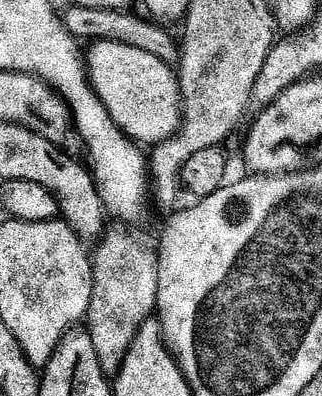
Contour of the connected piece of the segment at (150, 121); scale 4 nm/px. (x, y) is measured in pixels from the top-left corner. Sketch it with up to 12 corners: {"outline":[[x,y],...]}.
{"outline":[[95,41],[90,88],[131,141],[178,132],[182,90],[167,62]]}

